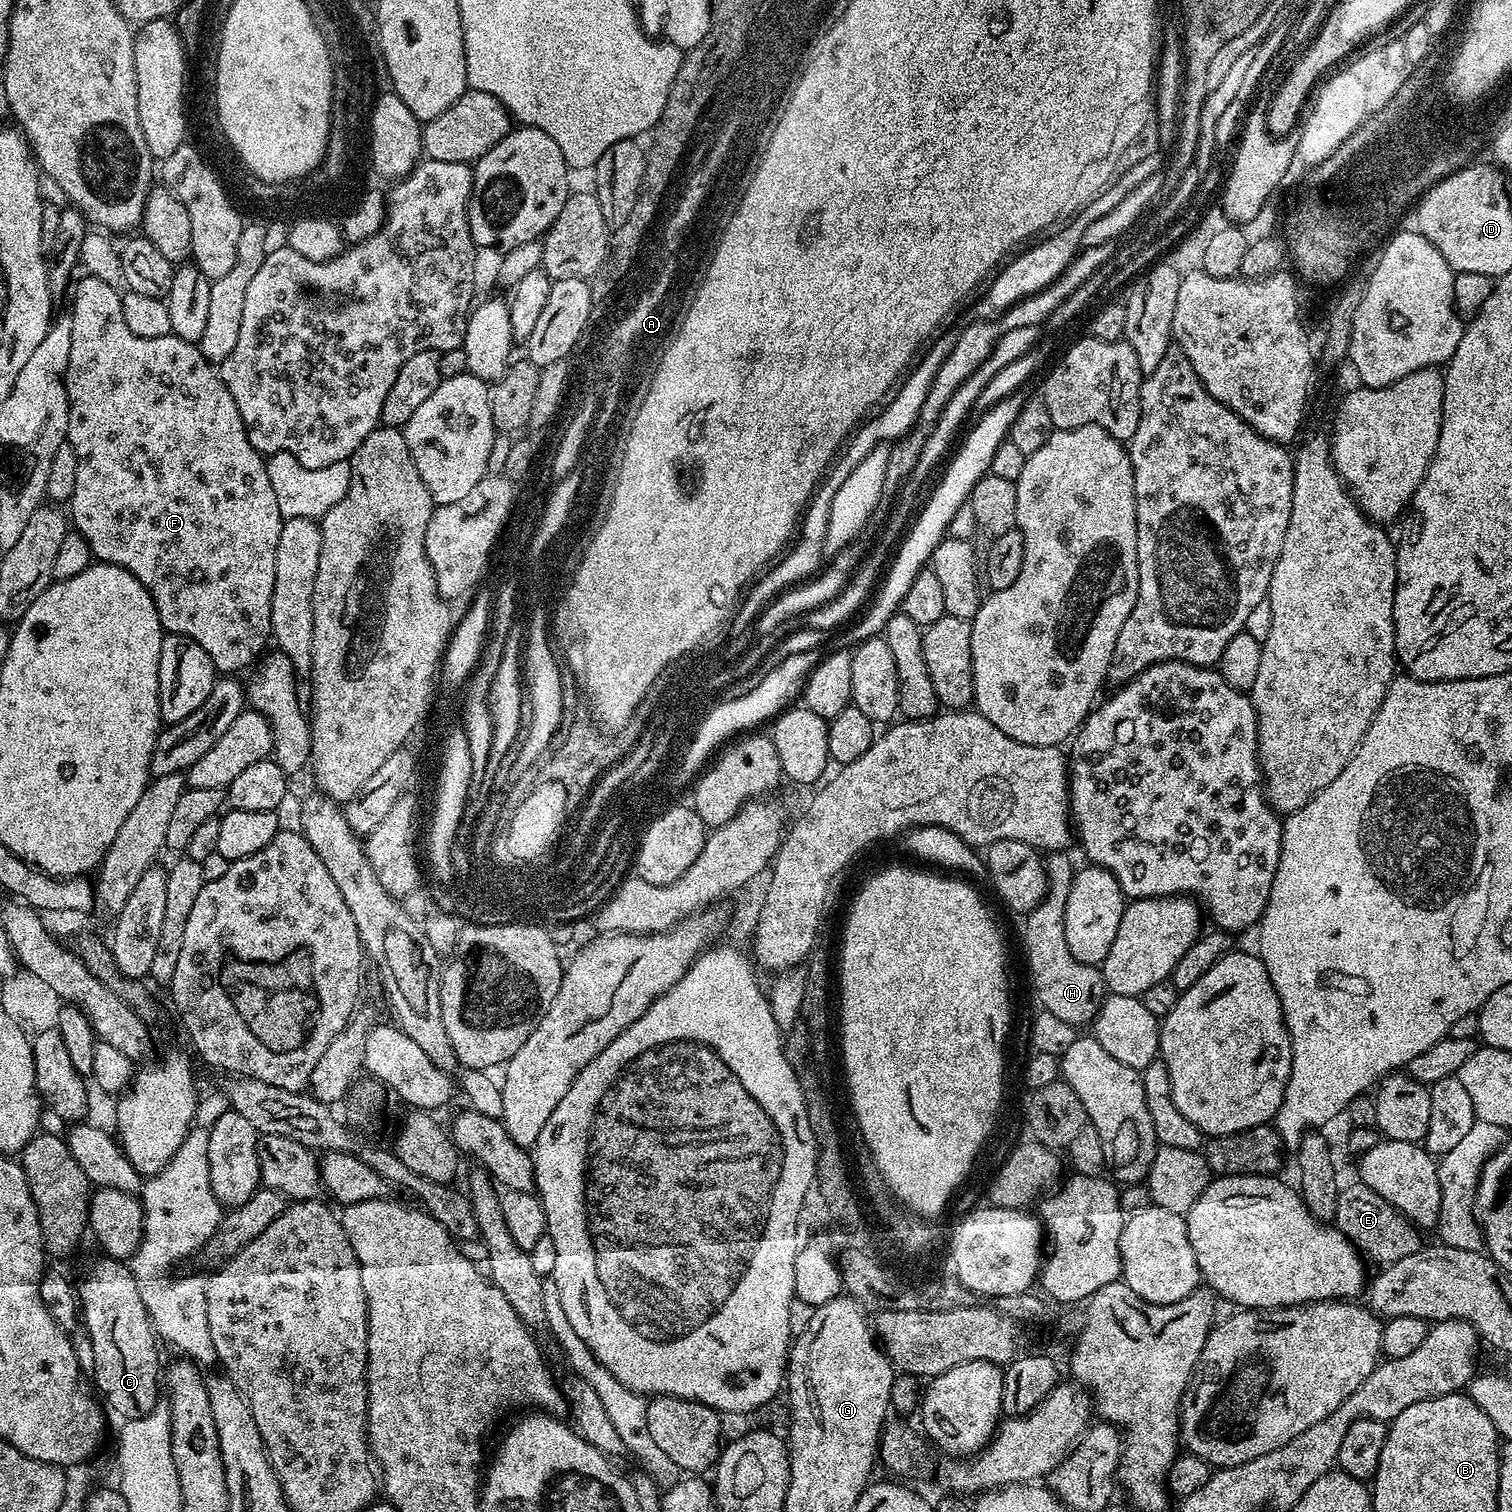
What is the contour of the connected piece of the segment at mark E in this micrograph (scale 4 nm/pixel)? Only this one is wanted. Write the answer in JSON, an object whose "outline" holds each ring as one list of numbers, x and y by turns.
{"outline":[[1361,1183,1338,1192,1334,1227,1360,1251,1361,1257,1369,1261,1372,1259,1377,1266,1398,1262,1399,1259,1409,1257,1422,1247,1421,1233,1417,1231,1412,1221,1407,1220,1394,1206,1390,1206,1386,1198,1374,1194,1374,1190]]}

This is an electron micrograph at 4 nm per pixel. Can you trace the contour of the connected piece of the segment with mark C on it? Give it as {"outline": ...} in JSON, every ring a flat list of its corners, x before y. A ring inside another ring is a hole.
{"outline":[[98,1256,98,1259,89,1264,86,1276,80,1286,78,1284,76,1293,80,1318,94,1351,92,1379,95,1380,97,1388,105,1394,109,1406,121,1419,136,1419,150,1414,162,1396,162,1364,160,1368,160,1352,156,1349,158,1337,152,1330,152,1319,148,1317,141,1300,140,1287,133,1278,131,1267,121,1260]]}

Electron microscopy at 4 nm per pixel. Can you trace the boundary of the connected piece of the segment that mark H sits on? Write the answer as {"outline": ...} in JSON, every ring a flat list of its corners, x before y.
{"outline":[[1061,850,1049,852,1043,857,1048,893,1039,906,1023,917,1024,956,1028,959,1028,976,1040,999,1040,1008,1073,1026,1091,1025,1098,1010,1104,1005,1106,985,1104,973,1097,965,1078,962,1078,958,1070,954,1070,946,1066,946,1066,898,1070,898,1070,886,1074,886,1078,871,1068,854]]}

